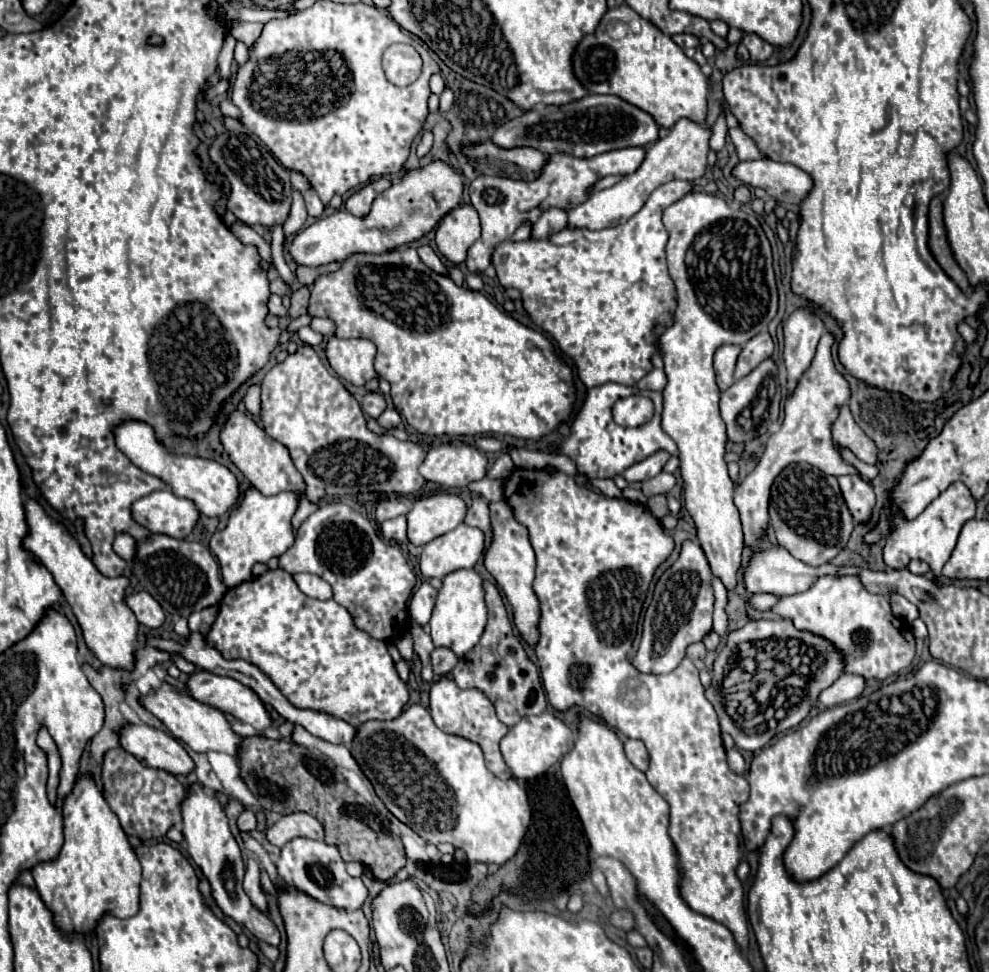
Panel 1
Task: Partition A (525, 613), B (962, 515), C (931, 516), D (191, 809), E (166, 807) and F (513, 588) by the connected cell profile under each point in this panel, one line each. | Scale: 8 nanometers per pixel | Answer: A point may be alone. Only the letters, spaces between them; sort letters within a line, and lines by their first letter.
A F
B C
D
E

